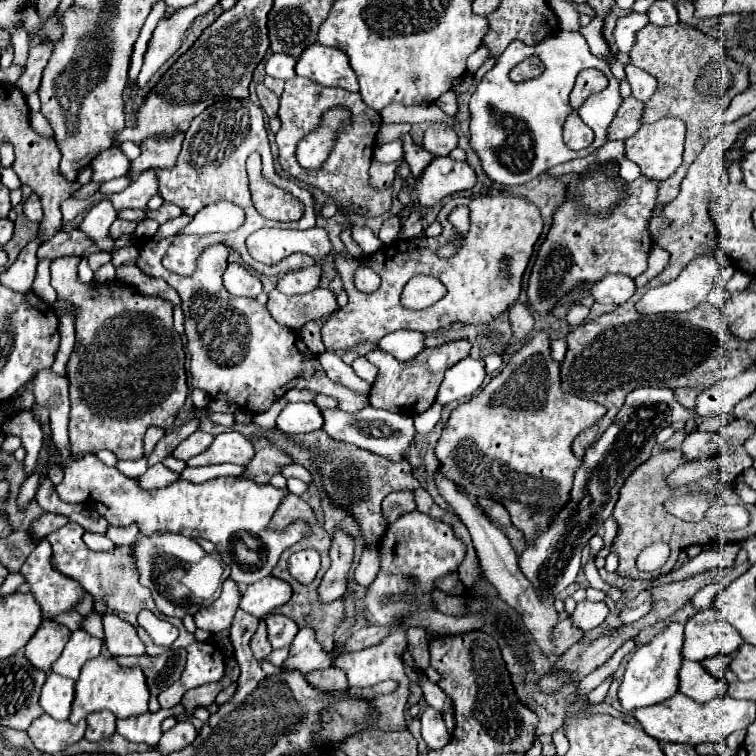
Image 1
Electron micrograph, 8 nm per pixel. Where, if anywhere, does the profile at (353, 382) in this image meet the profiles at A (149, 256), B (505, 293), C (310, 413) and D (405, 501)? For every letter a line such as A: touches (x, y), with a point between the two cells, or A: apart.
A: touches (337, 382)
B: touches (332, 352)
C: apart
D: apart

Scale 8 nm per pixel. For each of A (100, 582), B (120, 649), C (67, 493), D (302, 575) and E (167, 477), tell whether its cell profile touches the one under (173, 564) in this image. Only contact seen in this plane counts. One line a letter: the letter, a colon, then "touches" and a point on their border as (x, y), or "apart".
A: touches (142, 583)
B: apart
C: touches (168, 531)
D: apart
E: apart

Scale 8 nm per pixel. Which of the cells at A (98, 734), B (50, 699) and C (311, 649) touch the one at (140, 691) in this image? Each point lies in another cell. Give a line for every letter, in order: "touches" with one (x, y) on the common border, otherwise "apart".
A: touches (103, 710)
B: touches (72, 701)
C: apart

